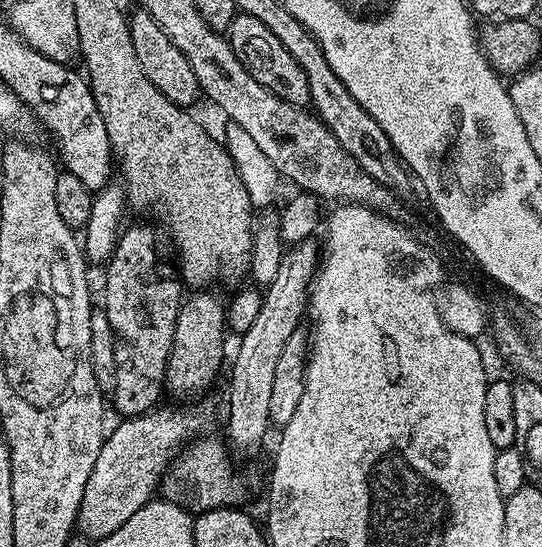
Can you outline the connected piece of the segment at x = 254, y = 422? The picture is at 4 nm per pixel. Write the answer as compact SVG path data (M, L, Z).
M313 239L301 240L299 244L289 245L283 251L280 258L280 271L276 278L272 278L270 284L265 285L260 314L256 314L256 319L252 321L252 326L246 332L241 333L238 344L238 353L234 356L234 365L230 368L230 413L226 416L226 436L228 448L231 453L239 452L242 456L250 456L257 450L262 439L266 436L266 431L272 428L270 415L268 414L268 401L272 398L272 381L276 371L276 362L280 359L280 354L292 338L292 334L299 331L298 324L304 320L304 311L308 306L310 294L310 283L314 281L314 274L318 270L320 263L320 248Z

